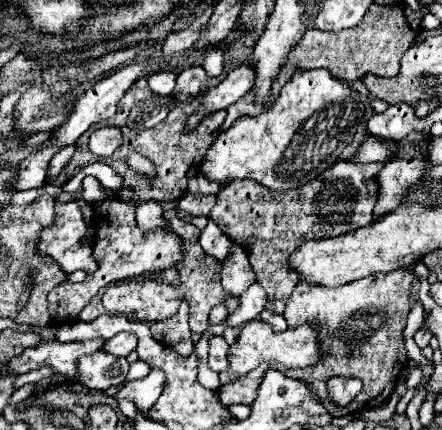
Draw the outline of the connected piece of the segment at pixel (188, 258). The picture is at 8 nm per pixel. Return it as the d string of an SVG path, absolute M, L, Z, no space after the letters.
M167 209L165 211L165 219L169 221L171 229L183 239L183 259L177 265L177 273L179 273L179 297L185 299L191 307L191 315L189 315L189 325L191 331L205 331L207 325L207 313L211 311L211 307L225 303L229 307L229 311L235 311L239 305L239 299L233 297L225 297L225 291L221 289L221 279L219 279L219 269L221 269L221 261L205 255L205 251L201 249L201 245L197 243L199 237L199 229L193 223L185 223L183 219L179 219L175 209Z

